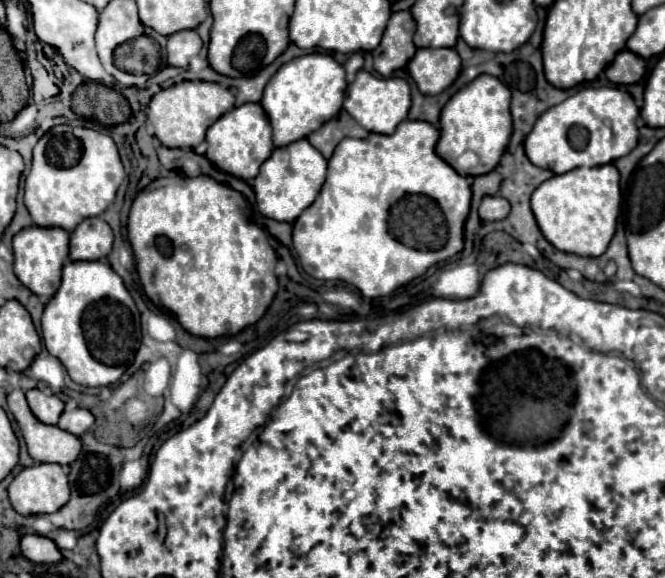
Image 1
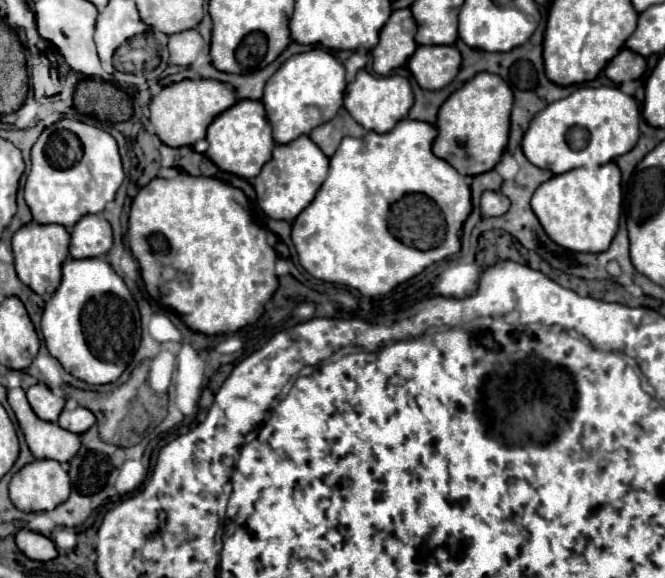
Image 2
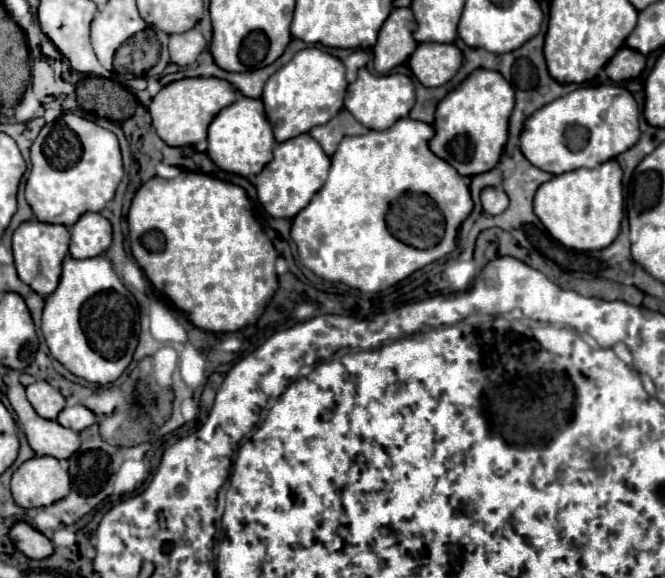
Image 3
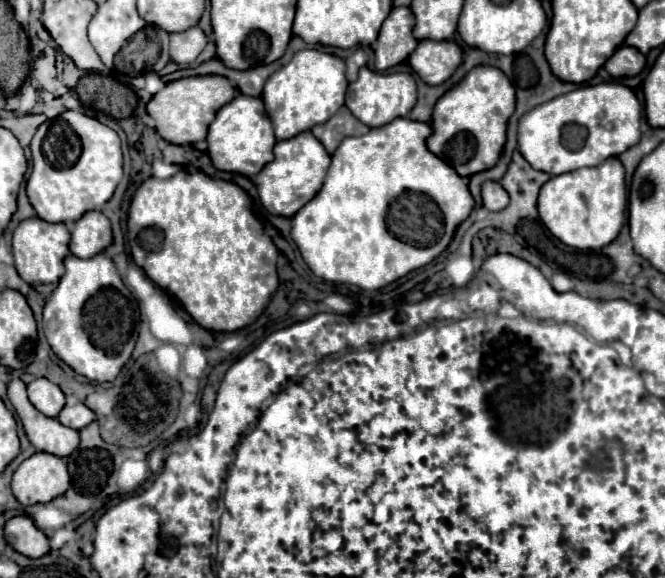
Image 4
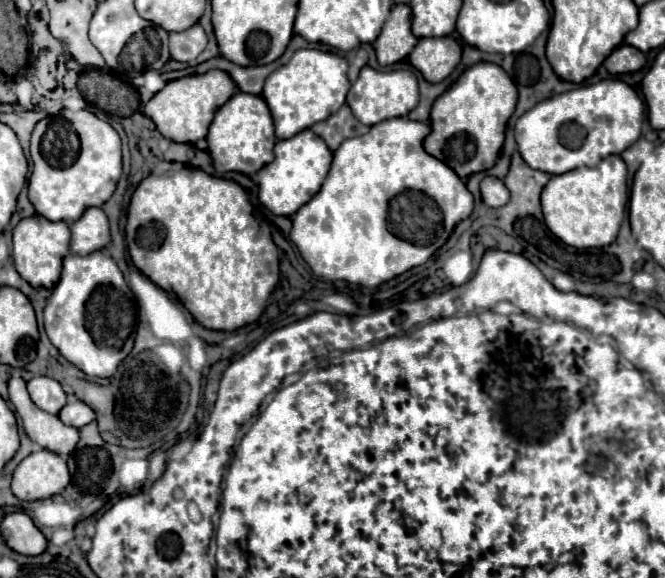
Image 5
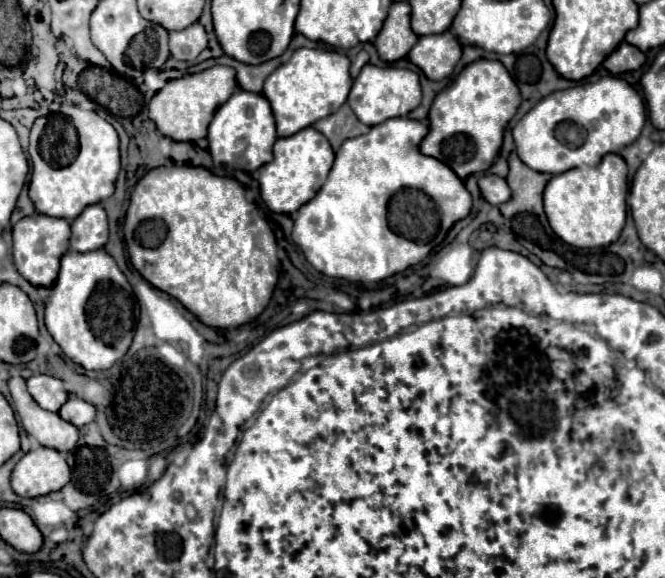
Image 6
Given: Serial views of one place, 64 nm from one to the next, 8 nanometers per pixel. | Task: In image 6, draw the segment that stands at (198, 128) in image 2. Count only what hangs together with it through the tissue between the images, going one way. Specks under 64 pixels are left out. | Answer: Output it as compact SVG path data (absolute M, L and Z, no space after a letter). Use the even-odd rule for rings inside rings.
M212 66L198 74L188 74L178 80L166 82L166 86L154 94L148 104L148 116L156 122L158 130L178 142L196 142L206 138L212 116L220 104L224 104L236 92L236 72L228 66Z

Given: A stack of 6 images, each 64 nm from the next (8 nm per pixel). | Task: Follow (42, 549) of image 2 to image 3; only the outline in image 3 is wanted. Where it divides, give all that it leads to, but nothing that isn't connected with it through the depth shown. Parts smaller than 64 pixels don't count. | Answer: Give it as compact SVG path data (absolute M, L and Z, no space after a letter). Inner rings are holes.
M16 522L10 528L10 540L22 554L26 554L28 558L34 558L34 560L46 558L54 552L50 540L36 528L32 528L28 522Z

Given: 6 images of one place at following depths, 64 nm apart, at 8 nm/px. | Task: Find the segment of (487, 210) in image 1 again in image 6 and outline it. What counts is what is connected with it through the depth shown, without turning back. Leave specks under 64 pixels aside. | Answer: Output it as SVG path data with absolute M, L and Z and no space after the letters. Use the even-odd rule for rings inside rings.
M496 174L482 176L482 178L478 180L478 186L480 186L482 196L484 196L490 204L502 204L504 200L510 198L510 188L508 188L506 180L500 178L500 176L496 176Z

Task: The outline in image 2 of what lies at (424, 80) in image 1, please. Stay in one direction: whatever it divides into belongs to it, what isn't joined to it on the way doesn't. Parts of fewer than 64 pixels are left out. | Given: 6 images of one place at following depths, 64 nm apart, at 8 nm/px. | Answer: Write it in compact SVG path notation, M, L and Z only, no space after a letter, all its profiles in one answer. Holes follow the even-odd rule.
M418 46L408 68L420 88L440 90L452 82L462 64L462 56L454 46Z

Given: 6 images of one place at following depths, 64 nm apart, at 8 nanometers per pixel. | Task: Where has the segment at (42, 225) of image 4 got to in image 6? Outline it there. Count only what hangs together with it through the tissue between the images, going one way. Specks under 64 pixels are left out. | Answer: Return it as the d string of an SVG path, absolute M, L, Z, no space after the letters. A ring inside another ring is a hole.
M44 214L26 216L14 224L12 238L14 238L14 266L16 270L32 284L32 286L46 286L50 288L60 270L60 258L68 250L68 236L70 224L64 218L52 218Z

